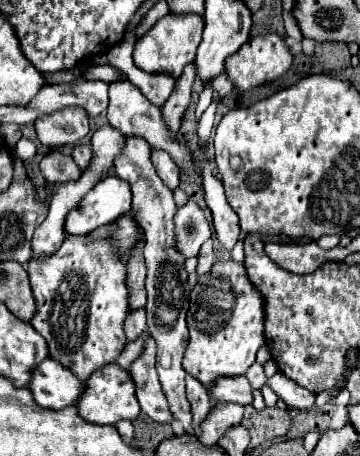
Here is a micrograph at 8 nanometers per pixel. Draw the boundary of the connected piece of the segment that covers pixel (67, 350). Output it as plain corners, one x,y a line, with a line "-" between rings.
89,234
67,236
63,246
55,254
49,254
49,258
33,258
27,264
27,272
37,302
37,314
33,316
31,326
47,340
51,358
69,366
77,374
77,378
81,380
89,378
87,388
77,404
79,414
87,422
95,424
117,424
123,418
135,420
141,408
137,396
133,394
133,380
129,378
129,370
115,364
115,356
123,350
127,342
123,332
123,322
127,316
127,286
125,286
127,266
121,262
119,250
113,244
113,240
109,238
91,240

